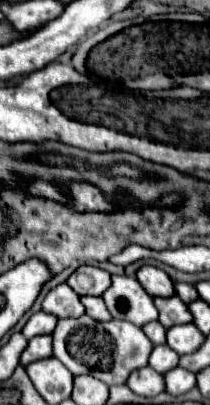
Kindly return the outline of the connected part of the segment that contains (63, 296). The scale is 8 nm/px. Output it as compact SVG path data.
M61 283L43 301L43 311L61 317L81 317L85 313L85 307L79 301L79 295L67 285Z

